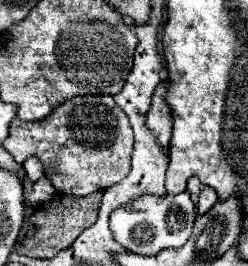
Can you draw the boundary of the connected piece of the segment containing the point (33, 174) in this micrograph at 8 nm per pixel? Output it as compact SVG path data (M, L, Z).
M36 156L28 158L22 166L24 166L24 170L26 170L26 174L28 174L28 180L30 180L30 182L36 182L36 180L40 180L40 178L44 176L42 162L40 162Z

